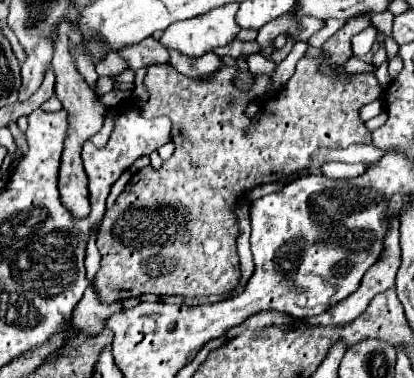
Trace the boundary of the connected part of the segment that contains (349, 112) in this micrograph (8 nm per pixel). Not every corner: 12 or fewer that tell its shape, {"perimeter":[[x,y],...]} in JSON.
{"perimeter":[[146,68],[176,150],[132,174],[96,238],[100,296],[223,294],[232,206],[372,142],[376,76]]}

